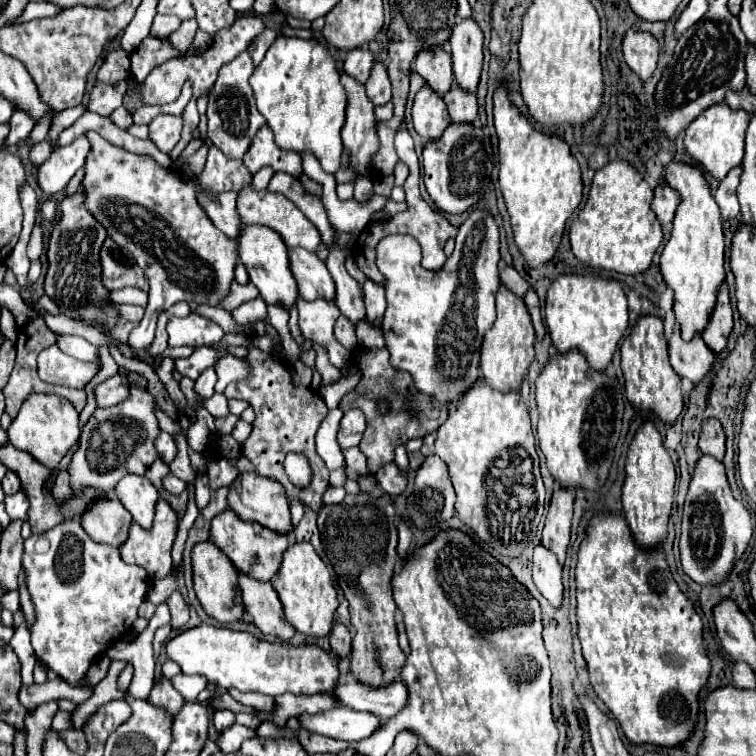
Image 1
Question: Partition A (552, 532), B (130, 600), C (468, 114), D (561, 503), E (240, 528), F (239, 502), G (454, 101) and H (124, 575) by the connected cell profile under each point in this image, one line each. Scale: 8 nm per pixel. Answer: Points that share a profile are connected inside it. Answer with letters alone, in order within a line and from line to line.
A D
B H
C G
E
F

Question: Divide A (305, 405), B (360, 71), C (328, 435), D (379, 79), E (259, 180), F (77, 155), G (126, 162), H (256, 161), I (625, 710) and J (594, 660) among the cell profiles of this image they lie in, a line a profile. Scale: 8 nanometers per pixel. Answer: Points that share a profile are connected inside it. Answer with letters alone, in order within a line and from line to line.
A
B
C
D
E
F
G
H
I J

